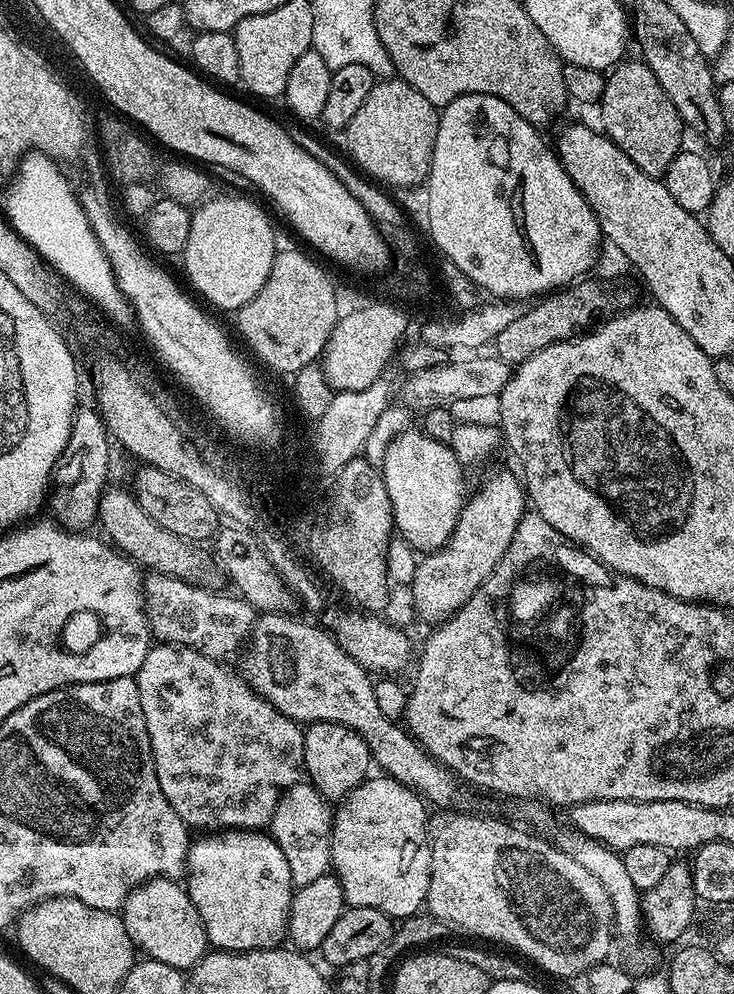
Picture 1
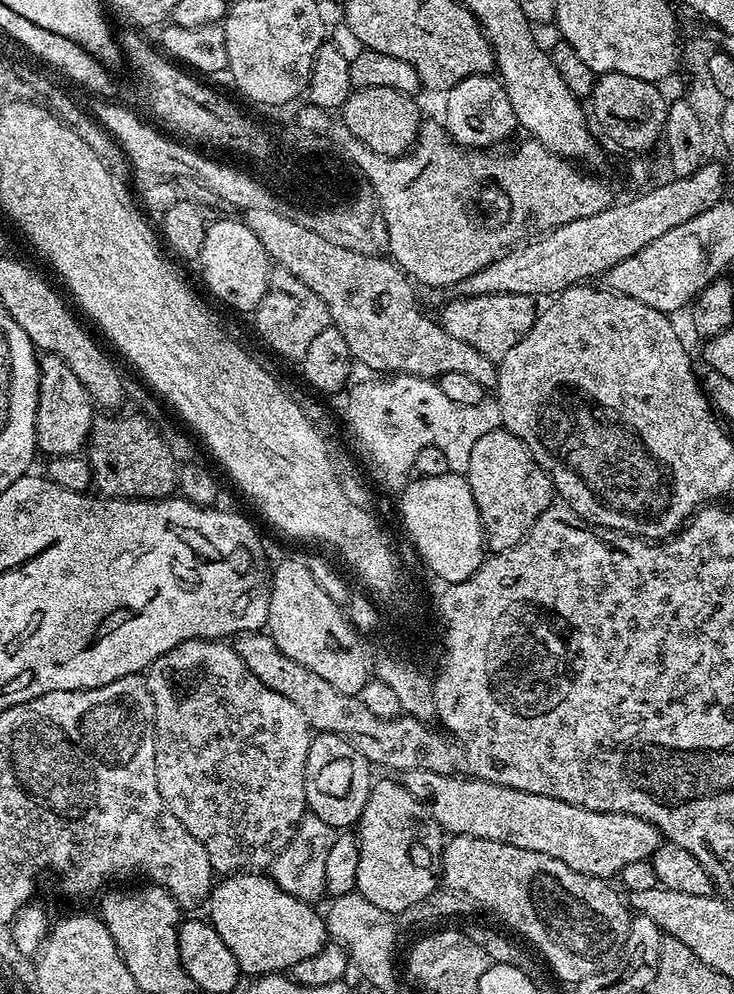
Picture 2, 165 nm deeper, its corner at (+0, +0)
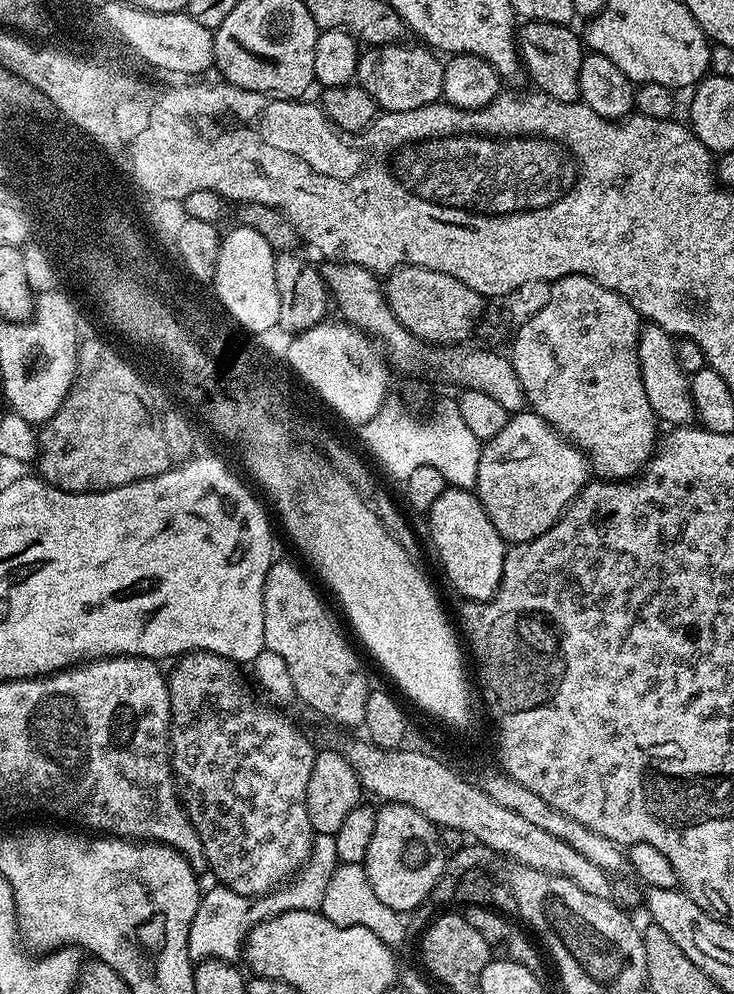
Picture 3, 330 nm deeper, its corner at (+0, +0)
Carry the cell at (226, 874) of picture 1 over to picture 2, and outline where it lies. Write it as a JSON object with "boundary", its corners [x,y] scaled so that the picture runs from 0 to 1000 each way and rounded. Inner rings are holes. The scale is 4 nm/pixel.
{"boundary":[[[339,875],[317,877],[307,880],[301,885],[305,886],[301,889],[298,886],[290,892],[289,900],[281,906],[281,914],[283,913],[281,922],[290,936],[297,940],[297,944],[302,944],[308,952],[313,952],[313,960],[319,960],[328,979],[338,981],[339,978],[339,983],[343,984],[366,982],[371,978],[387,980],[406,968],[411,968],[411,964],[422,964],[441,955],[443,923],[436,918],[431,919],[432,914],[416,905],[390,899],[390,895],[380,893],[369,880]]]}

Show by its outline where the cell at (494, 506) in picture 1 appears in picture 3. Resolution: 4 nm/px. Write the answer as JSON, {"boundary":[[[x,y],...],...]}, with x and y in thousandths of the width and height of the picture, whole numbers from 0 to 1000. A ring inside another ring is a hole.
{"boundary":[[[715,412],[693,418],[687,432],[655,450],[646,494],[681,540],[693,548],[715,547],[759,527],[802,483],[800,459],[730,414]]]}

